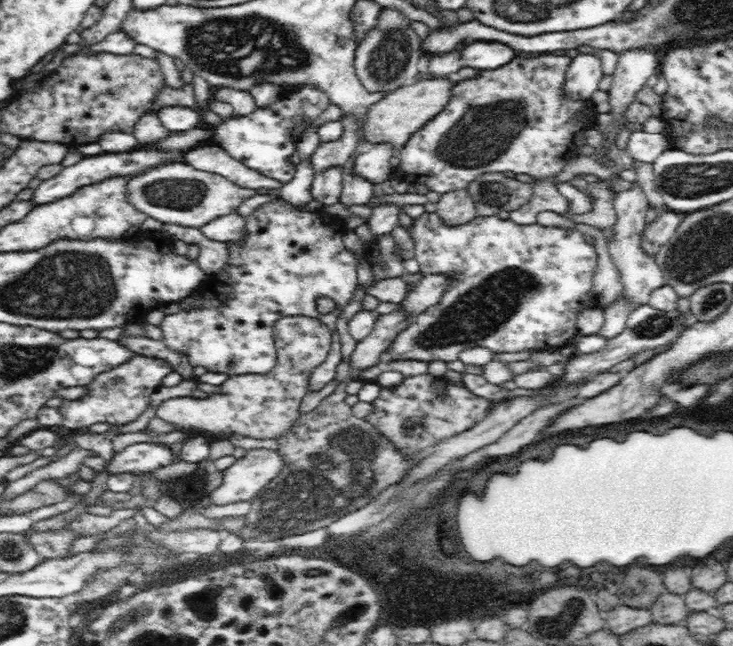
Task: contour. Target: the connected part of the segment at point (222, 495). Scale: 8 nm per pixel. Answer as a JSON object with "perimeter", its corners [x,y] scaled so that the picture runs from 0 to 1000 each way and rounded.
{"perimeter":[[[340,693],[333,707],[306,728],[306,749],[285,765],[285,774],[299,782],[344,774],[386,721],[386,707],[378,697]]]}

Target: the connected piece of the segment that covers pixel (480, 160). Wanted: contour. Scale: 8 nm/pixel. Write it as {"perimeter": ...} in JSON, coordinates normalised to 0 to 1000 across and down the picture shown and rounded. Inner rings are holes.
{"perimeter":[[[748,82],[742,84],[742,87],[731,87],[731,90],[701,90],[701,93],[698,93],[696,99],[690,99],[690,102],[682,102],[682,105],[674,108],[659,108],[651,119],[625,125],[615,136],[614,155],[610,158],[607,169],[600,172],[592,183],[588,183],[587,189],[583,189],[569,203],[565,203],[565,207],[561,207],[558,220],[554,220],[554,224],[543,235],[546,248],[544,259],[551,263],[551,274],[547,279],[554,279],[558,285],[572,283],[583,288],[588,297],[606,300],[625,293],[634,293],[636,288],[649,279],[655,269],[666,266],[712,266],[712,269],[720,269],[726,274],[723,288],[726,288],[730,305],[727,305],[727,311],[724,311],[722,317],[704,322],[704,325],[694,328],[694,339],[698,344],[709,350],[727,348],[731,347],[731,333],[735,328],[742,328],[742,325],[760,330],[769,328],[769,325],[775,322],[775,311],[772,311],[772,307],[769,307],[760,293],[757,276],[767,266],[767,260],[772,257],[775,248],[780,248],[783,241],[789,241],[789,229],[791,229],[791,223],[797,223],[797,220],[794,220],[794,217],[797,217],[797,207],[799,207],[799,201],[808,198],[808,189],[805,189],[805,186],[810,183],[810,170],[808,170],[805,158],[778,156],[778,153],[769,153],[769,150],[767,150],[767,130],[771,127],[772,108],[775,108],[780,90],[775,90],[775,87],[756,87],[756,84],[760,82]],[[786,173],[794,173],[797,183],[794,183],[794,186],[783,186],[780,180],[783,180]]]}

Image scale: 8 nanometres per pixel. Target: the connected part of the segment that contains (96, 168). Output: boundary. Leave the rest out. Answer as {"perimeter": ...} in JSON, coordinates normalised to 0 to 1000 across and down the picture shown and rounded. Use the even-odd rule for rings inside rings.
{"perimeter":[[[209,226],[199,229],[188,229],[180,235],[168,237],[136,237],[136,241],[123,241],[101,257],[93,257],[87,260],[79,272],[68,276],[68,279],[60,279],[49,294],[46,294],[46,307],[44,307],[44,316],[65,316],[65,313],[74,313],[79,307],[87,307],[98,297],[104,297],[106,291],[112,288],[120,288],[120,285],[128,285],[128,282],[136,282],[147,272],[177,272],[177,269],[188,269],[194,263],[199,263],[202,257],[210,257],[216,251],[224,251],[224,248],[233,248],[237,251],[240,245],[248,245],[251,235],[237,232],[232,235],[220,235],[207,232]]]}

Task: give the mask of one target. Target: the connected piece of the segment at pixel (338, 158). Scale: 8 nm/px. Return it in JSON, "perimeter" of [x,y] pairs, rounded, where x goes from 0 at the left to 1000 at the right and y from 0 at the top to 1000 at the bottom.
{"perimeter":[[[480,181],[464,184],[469,193],[469,207],[461,220],[442,220],[426,237],[424,249],[430,266],[445,263],[450,257],[464,257],[475,248],[475,241],[487,232],[488,206],[486,187]]]}

